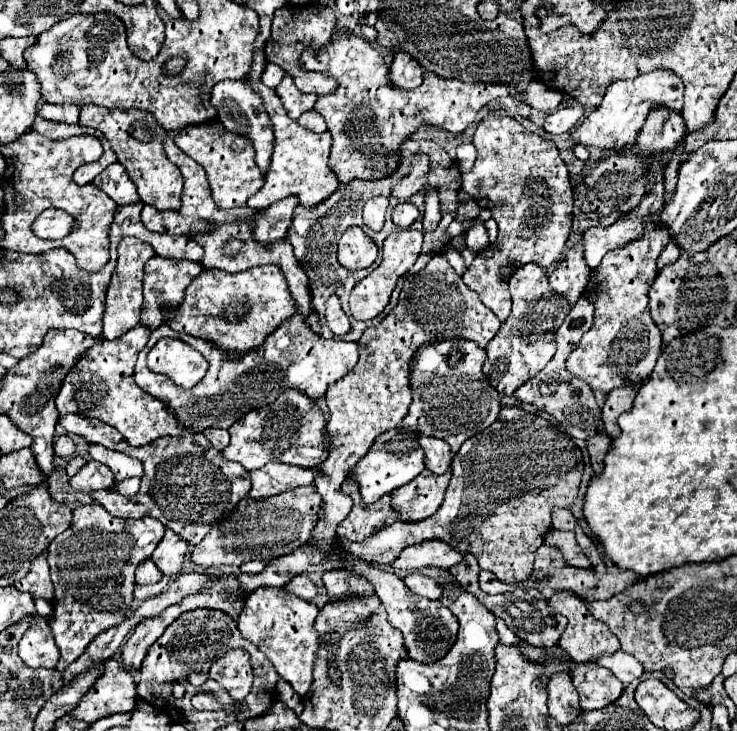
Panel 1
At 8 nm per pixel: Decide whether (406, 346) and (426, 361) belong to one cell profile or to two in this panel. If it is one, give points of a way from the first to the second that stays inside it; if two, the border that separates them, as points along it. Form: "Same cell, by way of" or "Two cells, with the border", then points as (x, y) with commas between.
Two cells, with the border (413, 399), (413, 385), (410, 383), (410, 375), (412, 374), (411, 364), (418, 351), (427, 344), (448, 339), (459, 339)

